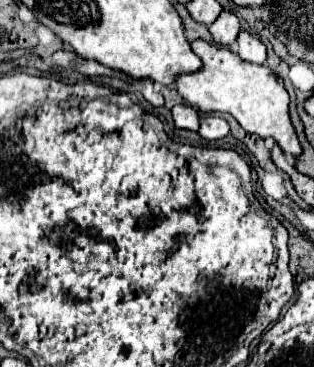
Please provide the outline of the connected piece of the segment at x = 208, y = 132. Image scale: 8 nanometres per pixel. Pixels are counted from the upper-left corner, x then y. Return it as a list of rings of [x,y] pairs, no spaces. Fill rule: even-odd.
[[[205,117],[205,119],[201,119],[199,135],[207,141],[223,139],[229,135],[229,123],[223,117]]]

